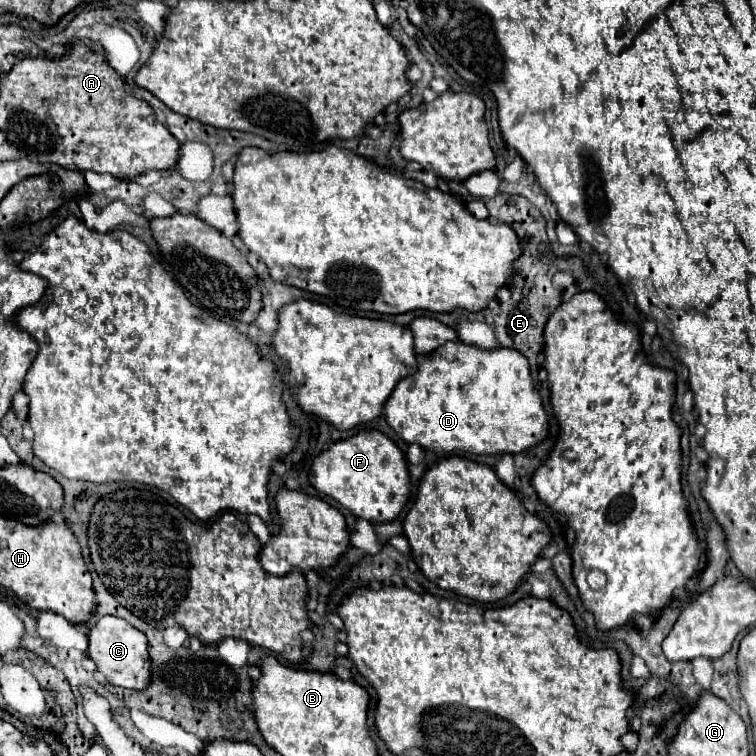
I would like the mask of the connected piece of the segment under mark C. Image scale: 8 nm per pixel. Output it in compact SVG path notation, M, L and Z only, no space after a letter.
M105 615L89 629L87 637L89 637L87 655L97 665L97 671L111 685L137 689L137 691L141 687L147 687L149 677L151 677L151 665L149 665L149 655L147 655L147 637L141 631L137 631L133 625L129 625L127 621L119 617Z

